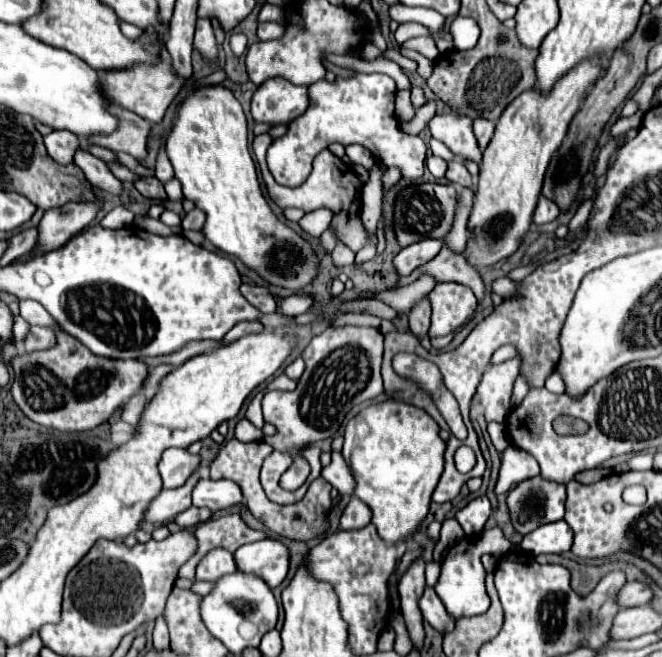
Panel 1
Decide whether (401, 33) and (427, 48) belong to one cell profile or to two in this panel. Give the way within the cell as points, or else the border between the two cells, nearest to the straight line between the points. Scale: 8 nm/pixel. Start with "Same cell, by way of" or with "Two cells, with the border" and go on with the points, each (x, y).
Two cells, with the border (401, 45), (402, 43), (404, 43), (404, 41), (416, 37), (427, 37), (429, 39), (432, 39)

